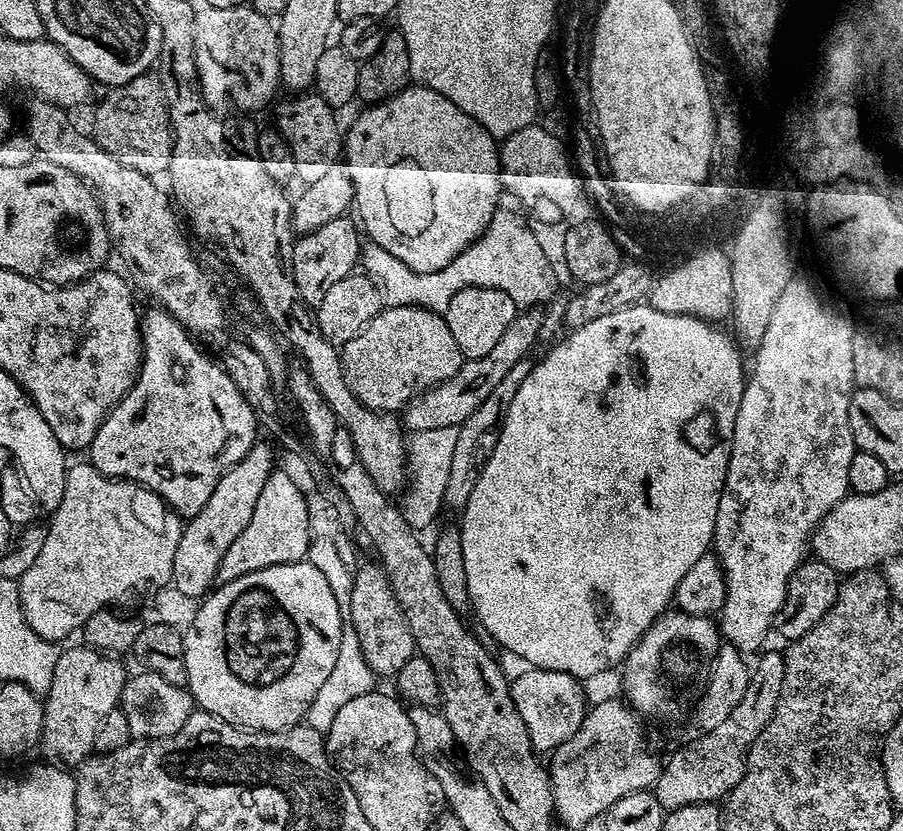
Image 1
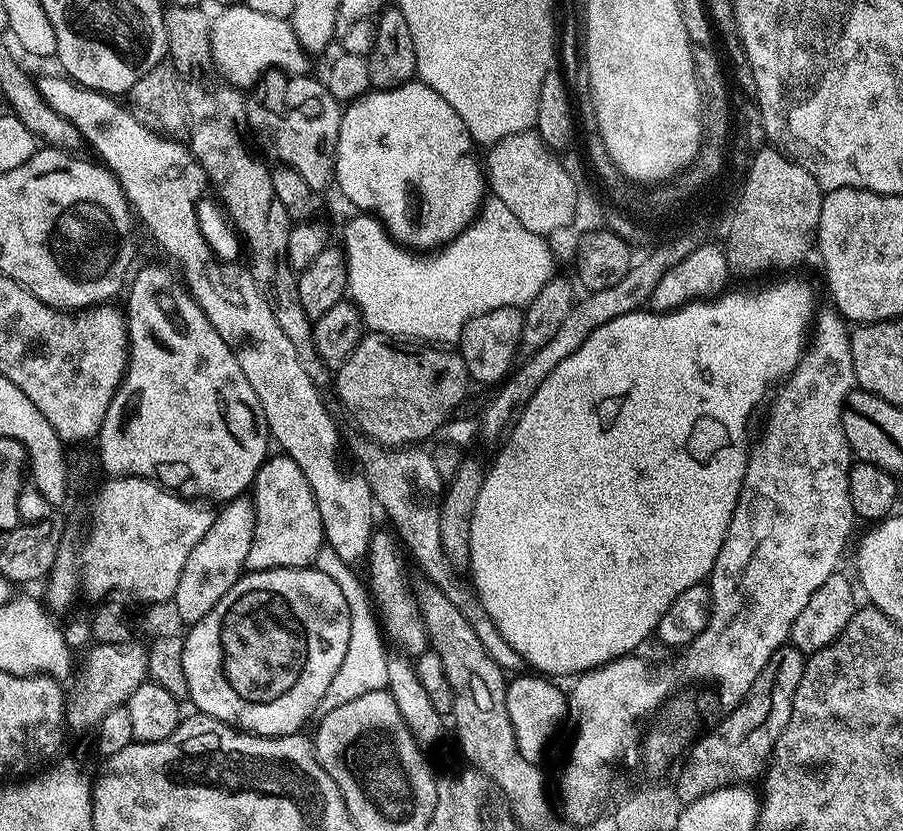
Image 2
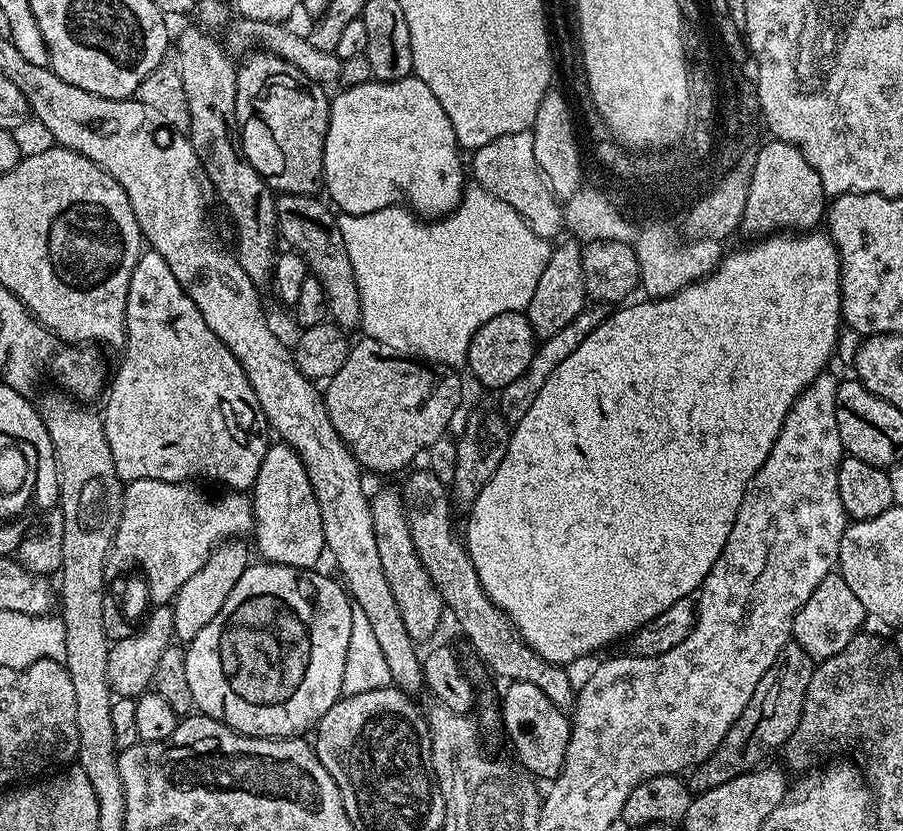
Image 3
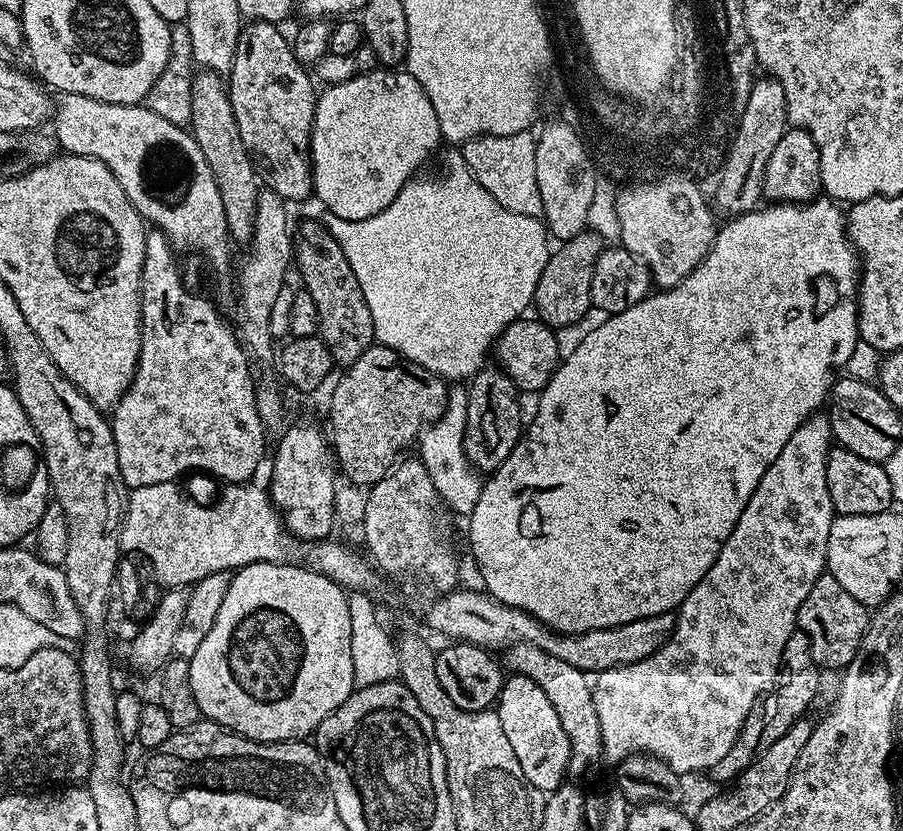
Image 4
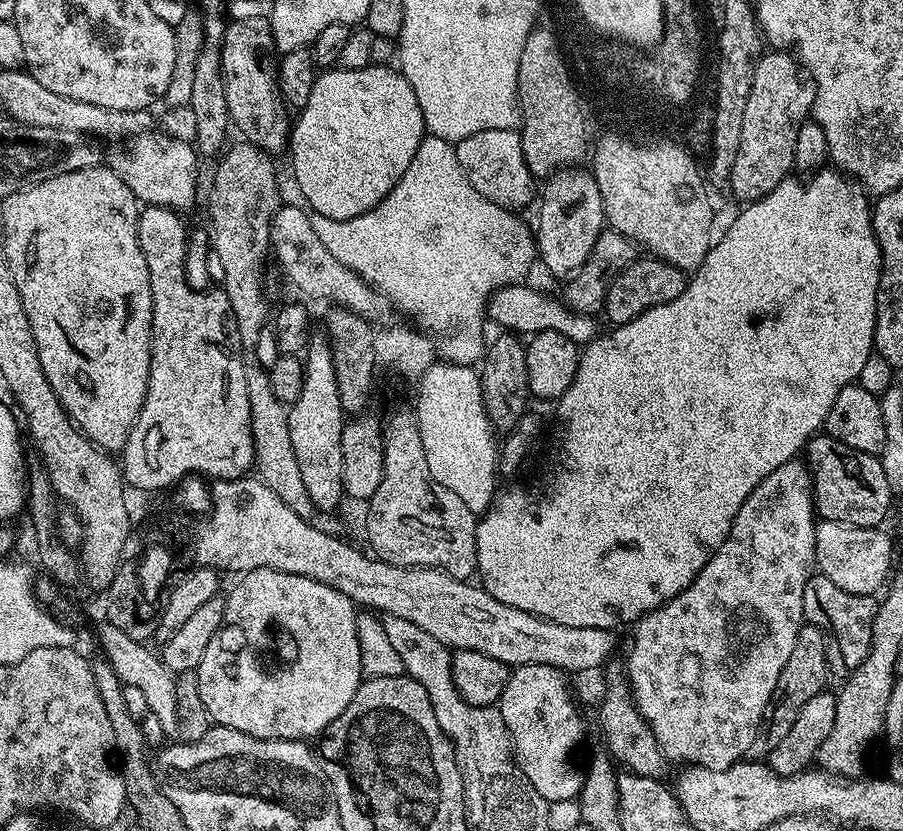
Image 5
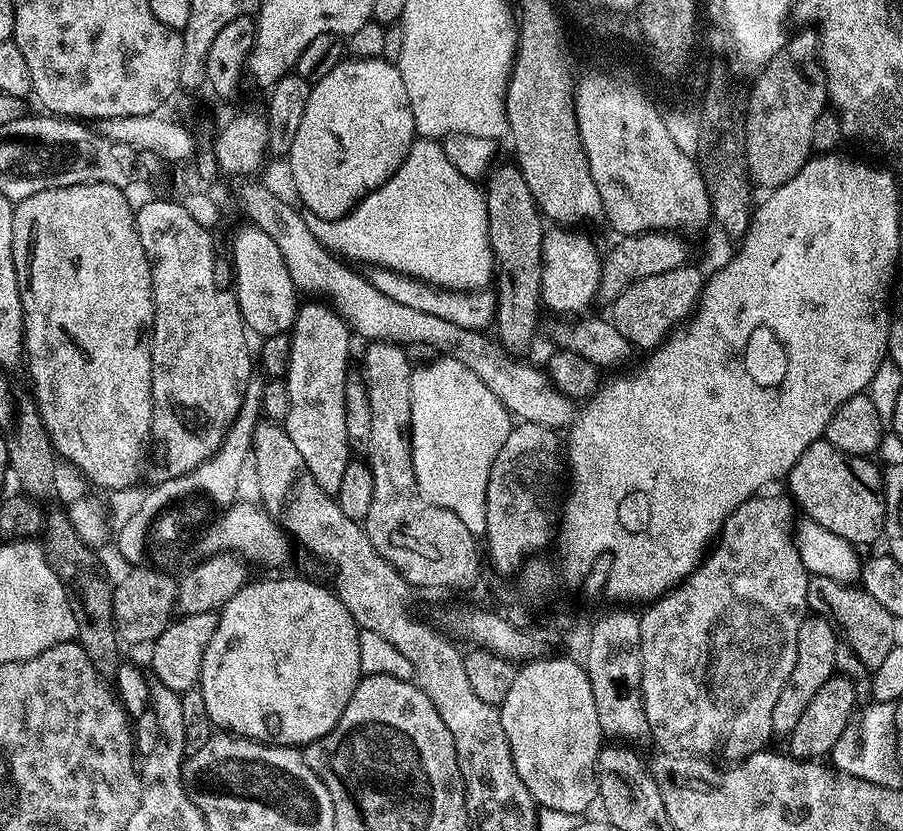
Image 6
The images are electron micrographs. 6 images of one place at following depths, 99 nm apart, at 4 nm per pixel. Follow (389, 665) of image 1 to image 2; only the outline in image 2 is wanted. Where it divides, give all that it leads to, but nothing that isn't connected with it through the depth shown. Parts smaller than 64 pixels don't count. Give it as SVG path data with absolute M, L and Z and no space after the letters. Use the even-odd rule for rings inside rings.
M380 530L373 531L372 540L368 544L368 580L366 576L366 588L370 593L370 600L374 605L374 612L378 617L383 635L389 641L397 640L404 644L403 651L413 657L421 656L428 648L428 635L424 633L424 624L418 619L414 611L413 601L410 599L410 588L404 585L404 572L400 569L400 558L396 554L396 548L386 533Z

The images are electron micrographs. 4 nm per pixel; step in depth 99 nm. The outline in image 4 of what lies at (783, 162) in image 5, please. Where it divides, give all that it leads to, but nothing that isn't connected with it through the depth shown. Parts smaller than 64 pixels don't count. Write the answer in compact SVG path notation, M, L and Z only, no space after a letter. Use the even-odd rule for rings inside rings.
M760 78L757 79L754 89L756 92L752 92L752 104L748 104L748 112L744 112L744 128L740 128L740 140L736 140L736 148L732 148L732 160L728 160L728 180L724 180L724 188L720 188L720 204L724 204L724 208L732 208L735 216L753 211L760 204L756 198L756 184L752 184L752 180L756 180L756 172L760 172L760 160L770 158L770 150L774 150L788 124L788 115L784 109L784 91L779 82L771 78ZM740 180L748 180L748 184L752 184L752 188L744 188L744 200L740 200Z

